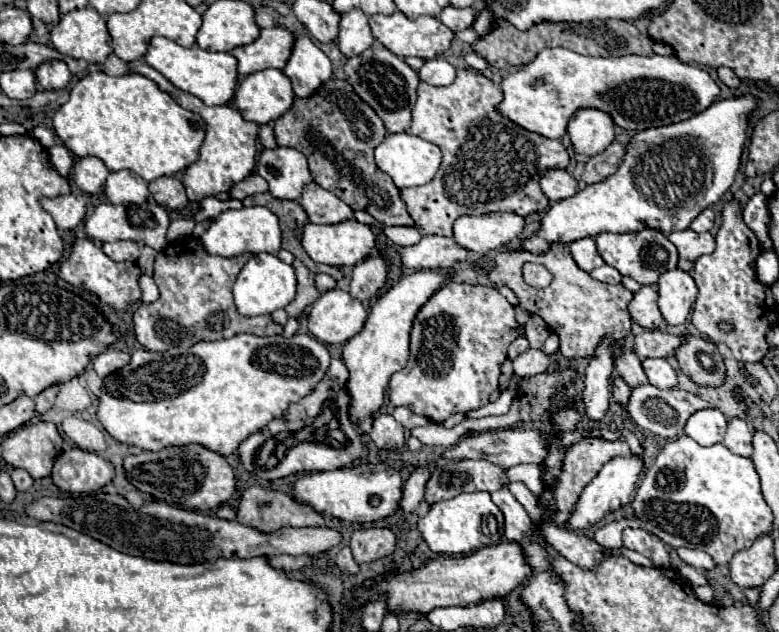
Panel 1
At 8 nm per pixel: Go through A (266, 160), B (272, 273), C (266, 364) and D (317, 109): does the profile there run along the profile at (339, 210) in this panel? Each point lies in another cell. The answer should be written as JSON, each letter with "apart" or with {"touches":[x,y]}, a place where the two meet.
{"A":{"touches":[303,189]},"B":"apart","C":"apart","D":{"touches":[334,193]}}

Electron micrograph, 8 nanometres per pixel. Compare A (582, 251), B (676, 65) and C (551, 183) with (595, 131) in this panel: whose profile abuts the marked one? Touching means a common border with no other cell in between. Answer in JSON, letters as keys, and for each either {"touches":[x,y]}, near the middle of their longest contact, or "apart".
{"A":"apart","B":{"touches":[589,107]},"C":"apart"}

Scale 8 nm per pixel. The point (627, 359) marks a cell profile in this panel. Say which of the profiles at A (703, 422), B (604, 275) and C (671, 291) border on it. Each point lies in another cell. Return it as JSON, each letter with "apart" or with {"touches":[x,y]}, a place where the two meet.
{"A":"apart","B":"apart","C":"apart"}

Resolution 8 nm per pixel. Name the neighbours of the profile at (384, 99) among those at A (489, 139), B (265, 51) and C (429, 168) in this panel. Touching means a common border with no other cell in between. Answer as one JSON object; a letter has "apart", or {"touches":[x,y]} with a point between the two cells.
{"A":{"touches":[413,107]},"B":"apart","C":{"touches":[398,132]}}

